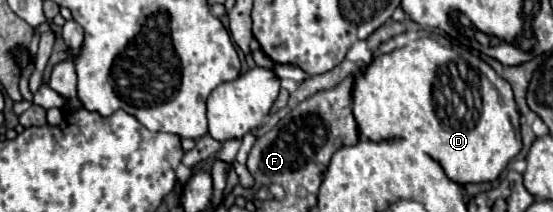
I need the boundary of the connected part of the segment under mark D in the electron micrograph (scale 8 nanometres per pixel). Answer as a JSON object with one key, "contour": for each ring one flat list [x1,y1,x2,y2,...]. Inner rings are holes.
{"contour":[[419,30,384,43,391,44,391,52,375,56,373,62,355,78,353,116,359,132,373,142,397,138,417,142,423,152,441,164,447,178,459,186,469,182,493,182,521,150,519,112,511,86,481,58,469,56,465,62,451,50,451,42,443,36]]}

